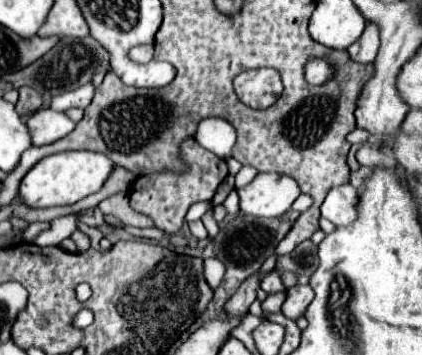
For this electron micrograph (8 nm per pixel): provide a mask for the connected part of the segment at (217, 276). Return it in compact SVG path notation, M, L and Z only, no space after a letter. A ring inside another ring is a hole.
M208 258L208 260L204 260L204 272L206 272L204 276L206 276L208 284L212 284L212 288L218 288L222 284L222 280L224 280L226 268L224 268L222 260Z

